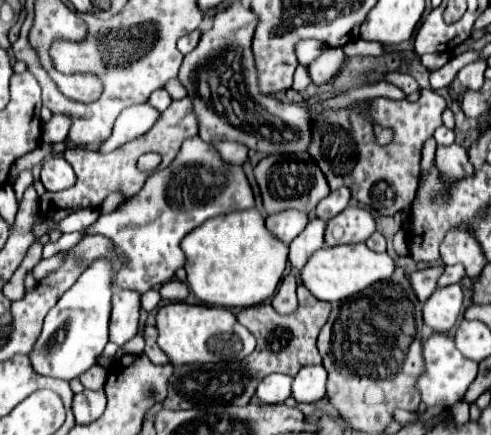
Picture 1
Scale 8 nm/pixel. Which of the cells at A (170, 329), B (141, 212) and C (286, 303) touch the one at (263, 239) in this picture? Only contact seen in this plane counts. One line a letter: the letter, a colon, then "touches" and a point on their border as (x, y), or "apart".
A: touches (216, 305)
B: touches (201, 224)
C: touches (276, 289)

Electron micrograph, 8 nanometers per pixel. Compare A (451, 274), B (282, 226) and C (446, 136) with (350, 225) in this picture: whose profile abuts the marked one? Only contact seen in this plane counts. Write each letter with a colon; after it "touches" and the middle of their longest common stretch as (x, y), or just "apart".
A: apart
B: apart
C: apart

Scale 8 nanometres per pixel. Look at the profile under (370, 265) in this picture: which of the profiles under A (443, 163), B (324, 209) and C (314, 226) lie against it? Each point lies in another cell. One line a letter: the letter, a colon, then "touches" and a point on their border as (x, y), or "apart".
A: apart
B: apart
C: touches (310, 256)

